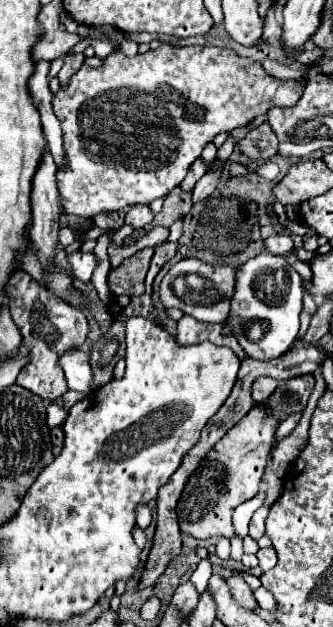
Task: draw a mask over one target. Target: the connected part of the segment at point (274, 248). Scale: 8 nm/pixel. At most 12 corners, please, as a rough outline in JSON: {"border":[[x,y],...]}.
{"border":[[271,235],[263,245],[273,255],[293,249],[289,235]]}

